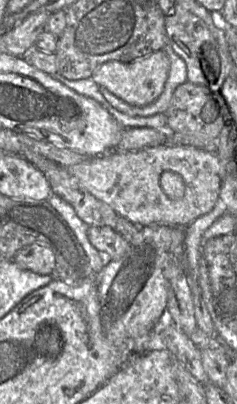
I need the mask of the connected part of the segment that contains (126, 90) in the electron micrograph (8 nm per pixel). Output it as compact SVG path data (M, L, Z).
M160 50L128 63L108 61L93 72L92 79L98 86L106 88L130 105L146 106L154 102L163 92L169 67L167 55Z

